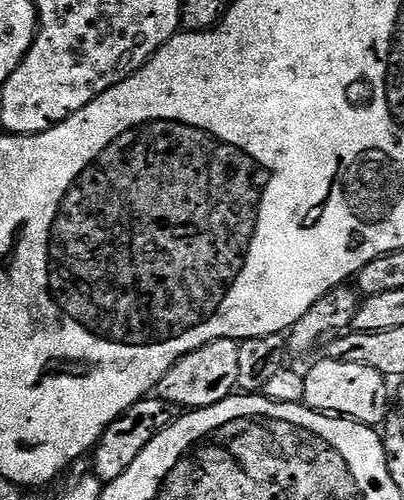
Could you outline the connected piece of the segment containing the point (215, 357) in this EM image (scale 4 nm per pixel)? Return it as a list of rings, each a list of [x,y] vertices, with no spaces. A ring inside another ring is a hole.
[[[217,340],[208,342],[178,361],[160,378],[156,394],[162,400],[172,402],[180,410],[193,410],[207,408],[228,397],[238,388],[238,375],[236,369],[240,363],[239,341]]]

